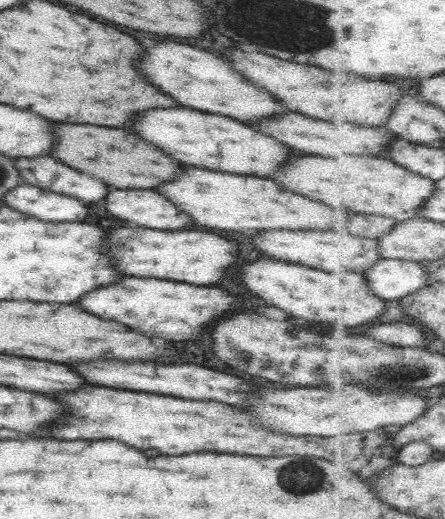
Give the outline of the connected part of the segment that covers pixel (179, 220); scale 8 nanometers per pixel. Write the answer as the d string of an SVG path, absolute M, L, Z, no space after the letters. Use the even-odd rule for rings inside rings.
M111 190L103 198L103 210L107 210L111 216L115 216L119 220L135 222L137 226L151 228L151 230L181 230L191 222L169 200L165 200L163 196L159 196L153 190Z

